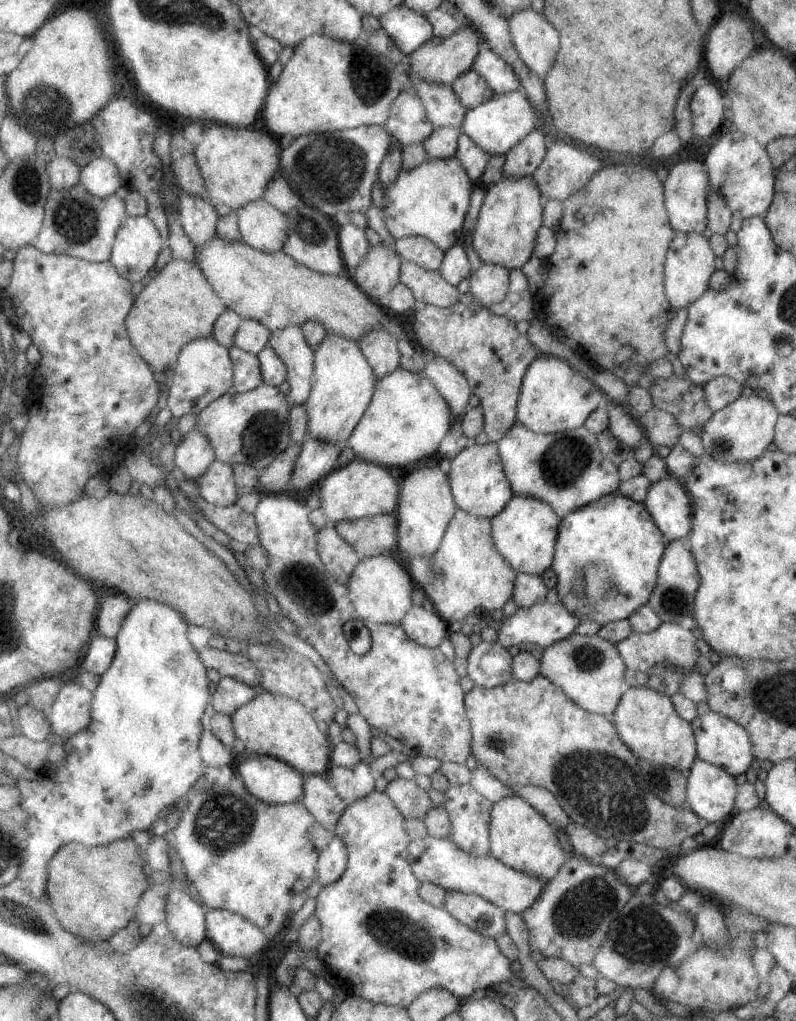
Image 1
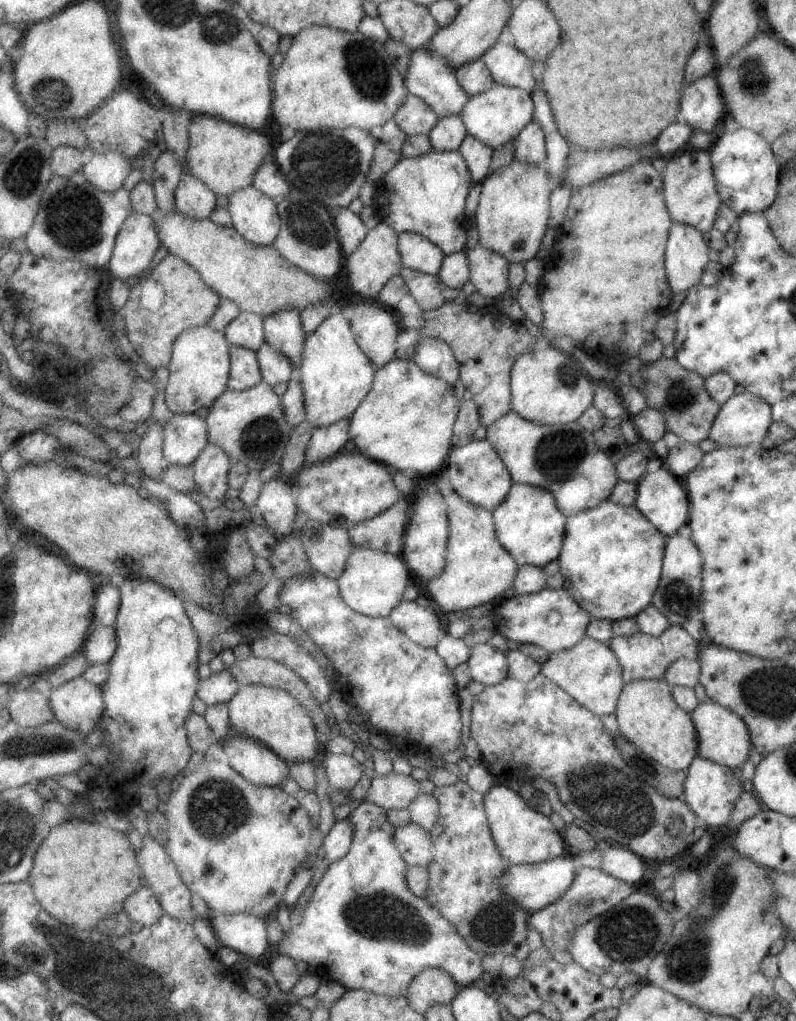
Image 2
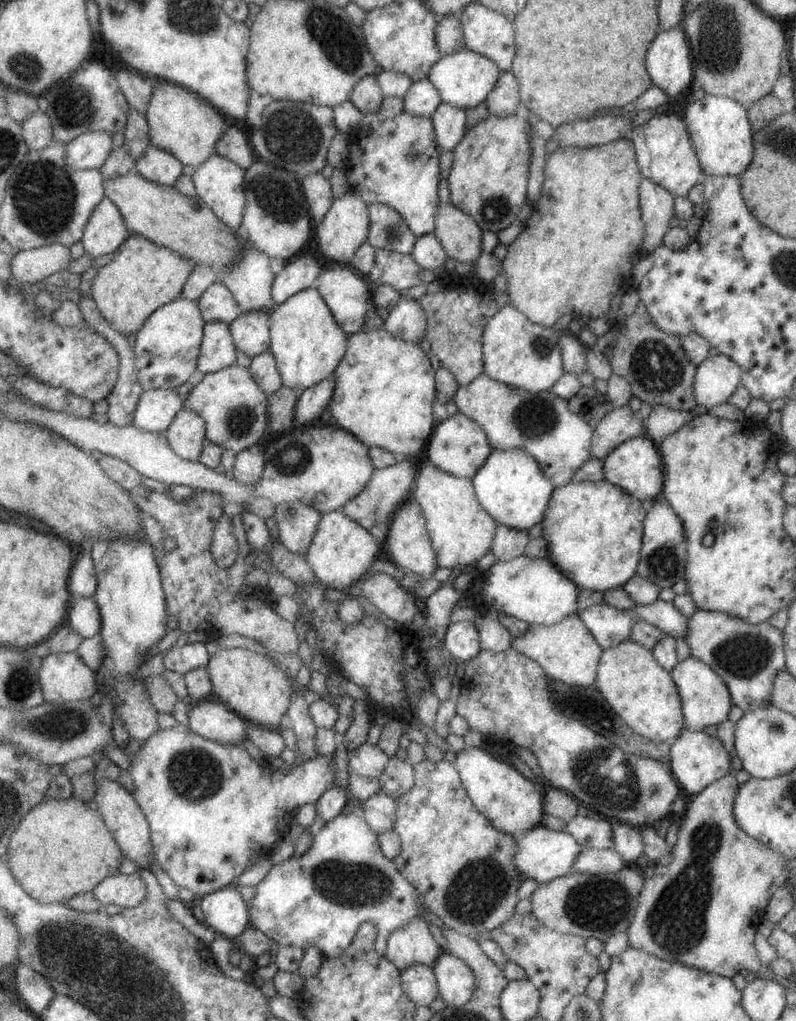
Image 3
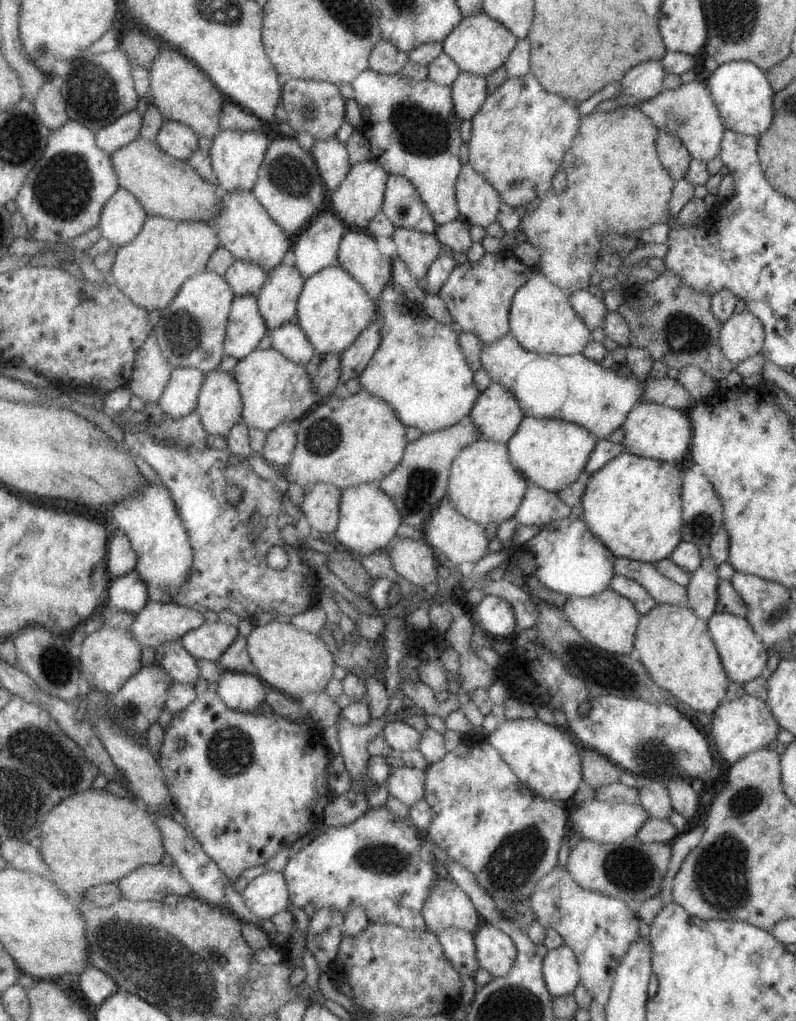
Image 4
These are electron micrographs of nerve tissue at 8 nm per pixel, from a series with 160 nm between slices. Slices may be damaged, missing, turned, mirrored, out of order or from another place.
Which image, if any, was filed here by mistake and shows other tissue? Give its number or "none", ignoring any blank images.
none

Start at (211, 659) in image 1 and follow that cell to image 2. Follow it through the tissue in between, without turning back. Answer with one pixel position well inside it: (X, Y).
(252, 671)

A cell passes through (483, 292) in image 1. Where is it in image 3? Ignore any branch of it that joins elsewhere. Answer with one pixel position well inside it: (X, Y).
(461, 238)

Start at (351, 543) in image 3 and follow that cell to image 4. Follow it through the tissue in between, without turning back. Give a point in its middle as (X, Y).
(369, 519)

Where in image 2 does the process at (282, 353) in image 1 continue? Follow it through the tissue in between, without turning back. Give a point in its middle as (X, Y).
(285, 332)

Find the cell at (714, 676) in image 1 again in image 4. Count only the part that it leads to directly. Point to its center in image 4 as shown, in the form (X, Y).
(775, 613)

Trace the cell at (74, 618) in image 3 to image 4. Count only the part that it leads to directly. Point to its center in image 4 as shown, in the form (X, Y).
(129, 593)

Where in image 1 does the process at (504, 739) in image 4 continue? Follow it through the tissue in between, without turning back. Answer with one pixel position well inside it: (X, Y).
(519, 837)

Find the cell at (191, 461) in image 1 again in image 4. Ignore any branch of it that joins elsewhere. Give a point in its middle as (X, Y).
(183, 397)

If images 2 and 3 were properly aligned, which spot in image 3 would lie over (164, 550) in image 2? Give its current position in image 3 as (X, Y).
(142, 531)

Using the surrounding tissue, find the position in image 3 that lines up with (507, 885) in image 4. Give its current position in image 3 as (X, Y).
(460, 909)

